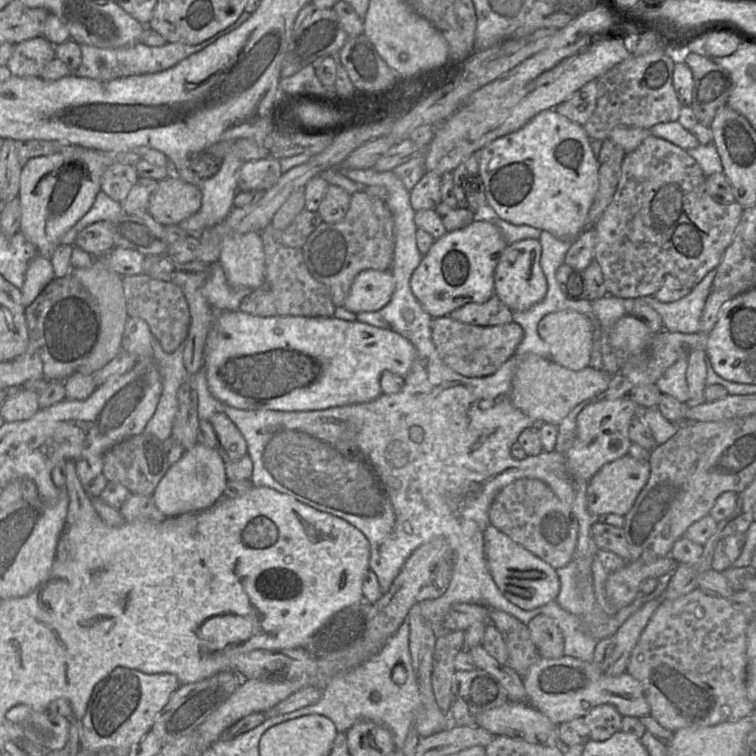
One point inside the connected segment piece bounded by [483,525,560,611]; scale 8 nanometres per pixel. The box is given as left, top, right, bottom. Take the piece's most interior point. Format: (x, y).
(522, 578)

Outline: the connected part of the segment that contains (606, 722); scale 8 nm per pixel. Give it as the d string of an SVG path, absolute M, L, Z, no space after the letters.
M603 704L594 707L584 718L589 728L590 740L602 742L621 731L622 718L613 705Z

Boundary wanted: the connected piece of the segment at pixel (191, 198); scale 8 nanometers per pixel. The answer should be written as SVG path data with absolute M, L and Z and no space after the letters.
M174 174L158 181L157 188L150 195L147 212L164 226L178 225L180 221L197 213L201 208L201 204L202 194L200 189Z

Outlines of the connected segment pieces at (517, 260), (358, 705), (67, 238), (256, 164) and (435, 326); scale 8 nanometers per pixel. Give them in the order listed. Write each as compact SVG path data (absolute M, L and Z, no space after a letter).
M525 239L508 244L494 271L494 292L512 312L527 311L541 302L547 293L547 282L540 265L539 239Z
M405 619L397 631L391 636L385 646L377 654L361 665L343 671L336 675L323 692L322 698L311 704L276 719L276 724L295 719L304 715L319 714L333 721L338 732L346 732L355 722L369 719L383 725L391 732L395 748L404 745L411 726L414 726L421 738L447 730L451 724L448 714L444 714L437 704L423 705L420 699L417 677L414 672L409 651L409 624Z
M100 191L90 210L63 235L60 244L73 246L77 234L85 227L100 221L113 219L122 213L121 204Z
M265 158L244 162L241 167L237 186L242 191L265 190L274 186L283 175L280 161Z
M449 315L432 318L431 337L442 361L455 372L469 378L494 374L516 351L524 337L517 323L477 326L459 322Z

